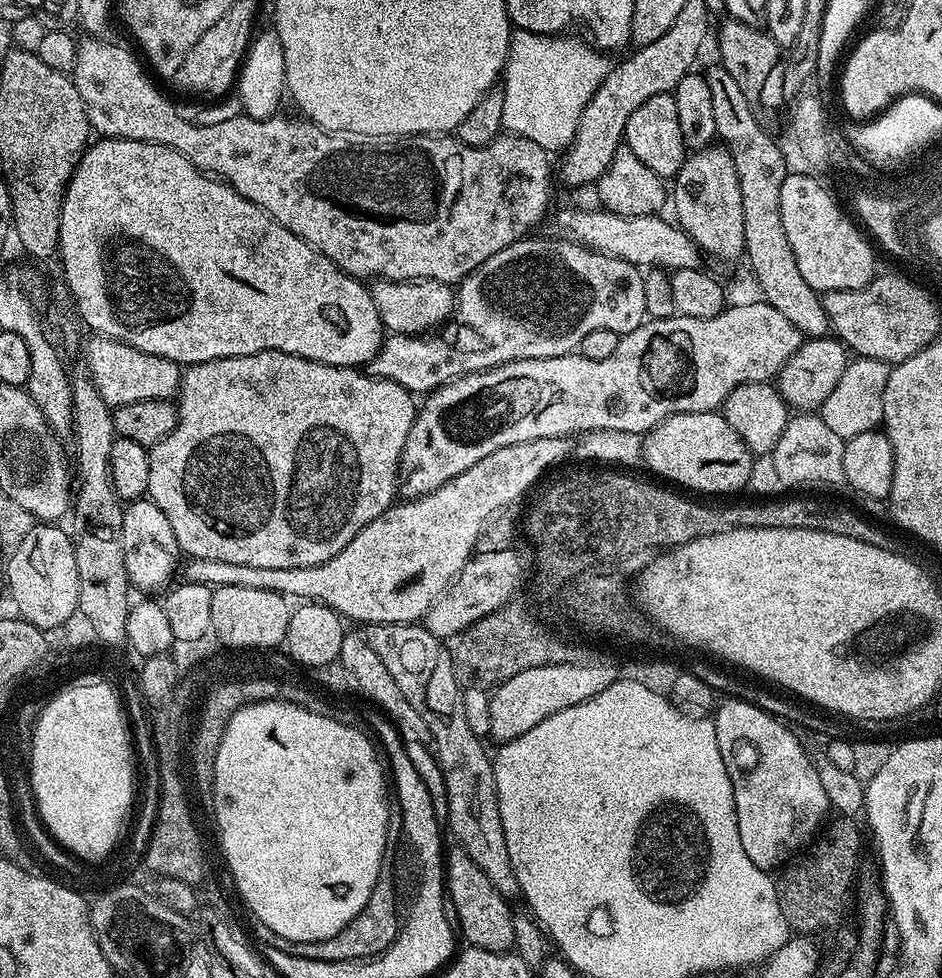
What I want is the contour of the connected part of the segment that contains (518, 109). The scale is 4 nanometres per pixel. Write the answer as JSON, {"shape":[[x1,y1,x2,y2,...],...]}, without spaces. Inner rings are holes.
{"shape":[[516,28,510,38,508,60,504,64,502,87,503,131,538,142,549,154,563,153,571,144,586,102,608,76,610,61,591,43,583,44,572,34,543,36]]}

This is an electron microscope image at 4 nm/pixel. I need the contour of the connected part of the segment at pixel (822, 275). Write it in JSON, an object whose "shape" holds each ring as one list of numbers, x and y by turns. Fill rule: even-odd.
{"shape":[[789,173,782,182,780,191,780,209,782,210,782,226,786,230,786,238,790,238,790,250,794,250,794,262,798,262,798,270,806,282,821,294,826,292,845,292,855,288,865,288,877,275,876,256,870,245,864,241,865,233,854,223,853,217,840,209,840,204,823,188,821,181,814,175,806,173]]}

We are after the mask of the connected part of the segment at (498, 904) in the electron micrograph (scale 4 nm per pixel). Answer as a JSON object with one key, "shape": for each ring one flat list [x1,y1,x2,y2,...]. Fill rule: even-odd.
{"shape":[[455,850,446,856,446,896,450,901,451,911,454,913,455,923,458,925,458,932,468,939,467,943,474,948,482,950,490,950,491,952,507,952,516,943,514,938,514,915,509,901,502,898,502,894,498,894,498,890,494,890,494,886,490,886,490,878,486,878,486,874,482,874,482,870,478,870,478,866,474,864,467,853,463,850]]}

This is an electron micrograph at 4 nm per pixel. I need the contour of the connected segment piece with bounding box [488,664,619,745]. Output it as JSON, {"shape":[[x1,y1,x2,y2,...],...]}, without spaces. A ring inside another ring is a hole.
{"shape":[[578,665,536,666,534,669,522,670,512,678,506,678,501,684,491,689,490,728,488,736,496,739,497,745,509,744,514,738,532,730,550,714,558,714,558,710,566,710,570,706,578,706,614,686,619,675,609,667,583,668]]}

